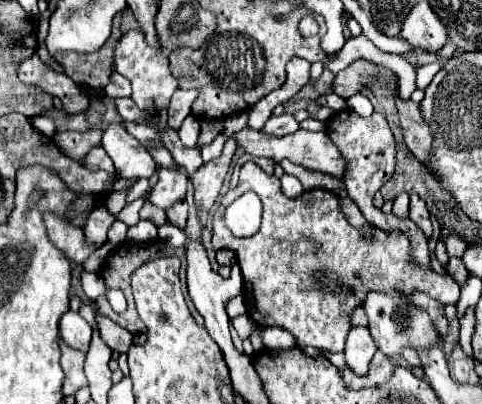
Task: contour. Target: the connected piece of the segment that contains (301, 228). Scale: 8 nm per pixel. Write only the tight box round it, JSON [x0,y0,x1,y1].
[213,163,459,353]

